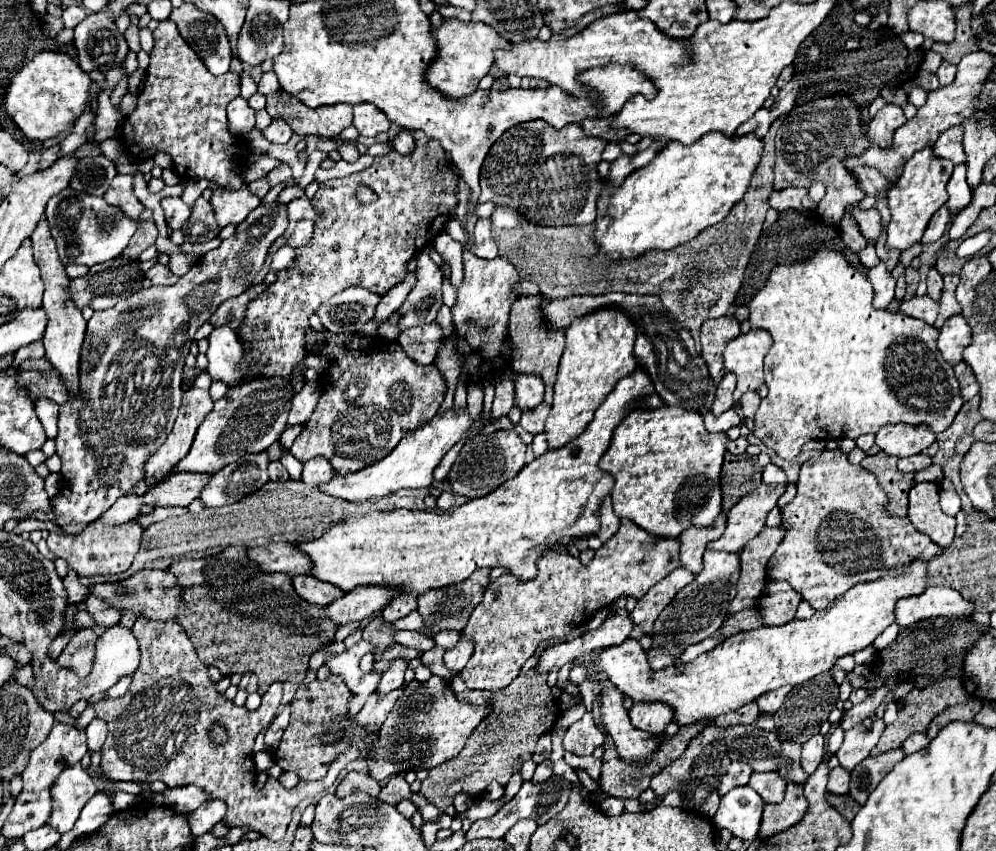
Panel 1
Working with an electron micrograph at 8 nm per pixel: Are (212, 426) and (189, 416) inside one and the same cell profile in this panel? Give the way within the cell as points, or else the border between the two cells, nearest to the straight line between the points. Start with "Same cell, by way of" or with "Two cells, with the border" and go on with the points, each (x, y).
Two cells, with the border (176, 472), (176, 466), (179, 464), (179, 461), (189, 454), (196, 432), (202, 425), (203, 419), (213, 410), (214, 402)

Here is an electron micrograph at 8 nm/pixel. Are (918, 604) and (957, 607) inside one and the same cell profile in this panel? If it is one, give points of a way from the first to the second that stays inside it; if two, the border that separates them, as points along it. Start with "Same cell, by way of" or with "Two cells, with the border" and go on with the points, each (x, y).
Same cell, by way of (947, 608)

